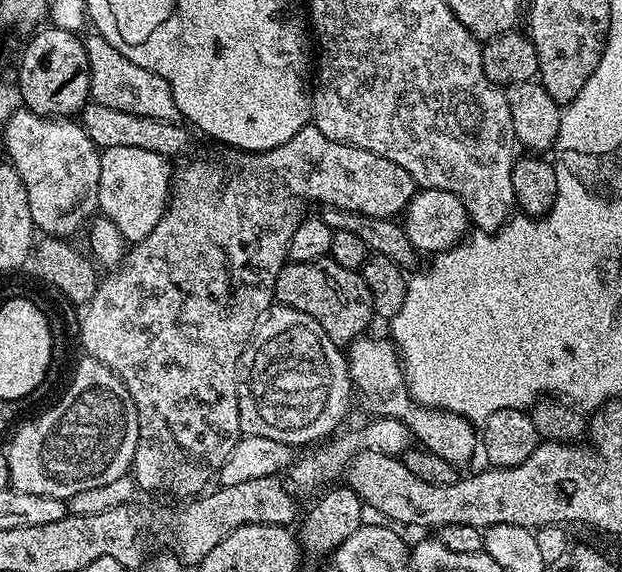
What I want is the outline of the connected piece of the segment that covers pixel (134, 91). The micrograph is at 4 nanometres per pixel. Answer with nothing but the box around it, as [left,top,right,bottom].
[85,33,180,122]

